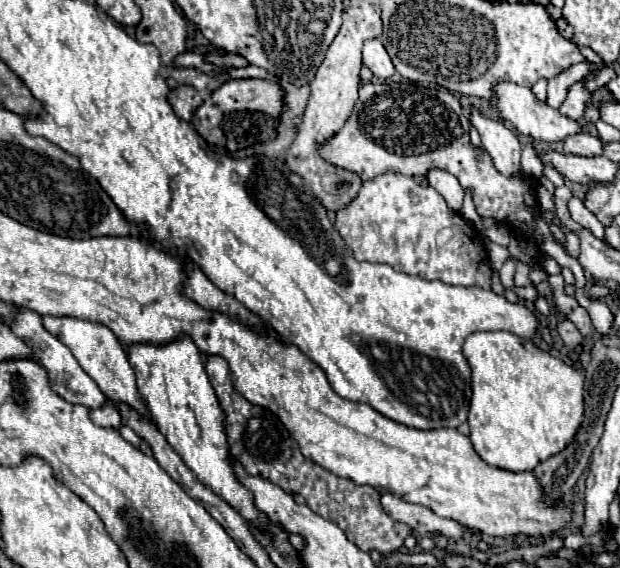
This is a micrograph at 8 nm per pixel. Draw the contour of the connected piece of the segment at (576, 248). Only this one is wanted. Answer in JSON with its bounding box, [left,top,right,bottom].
[552,216,580,258]

